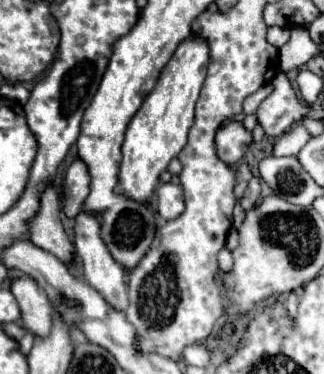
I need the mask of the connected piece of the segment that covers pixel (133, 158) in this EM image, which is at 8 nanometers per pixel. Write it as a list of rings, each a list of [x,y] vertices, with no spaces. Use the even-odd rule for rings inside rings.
[[[188,38],[176,48],[174,56],[164,66],[154,90],[144,98],[140,110],[128,124],[122,144],[122,164],[118,172],[116,194],[144,204],[150,202],[160,174],[188,142],[188,132],[194,124],[194,106],[206,78],[206,66],[208,44],[204,40]]]

